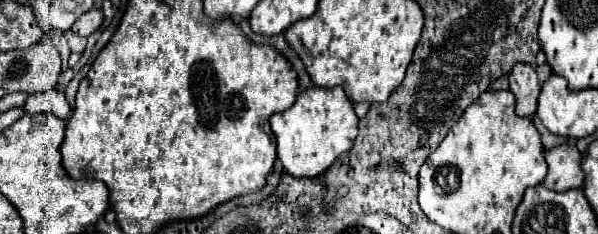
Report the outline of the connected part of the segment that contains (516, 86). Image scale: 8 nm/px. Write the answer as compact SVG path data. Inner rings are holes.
M515 64L515 68L509 74L509 86L517 98L517 108L515 108L517 116L533 118L537 110L537 98L541 92L541 84L537 80L533 66Z

